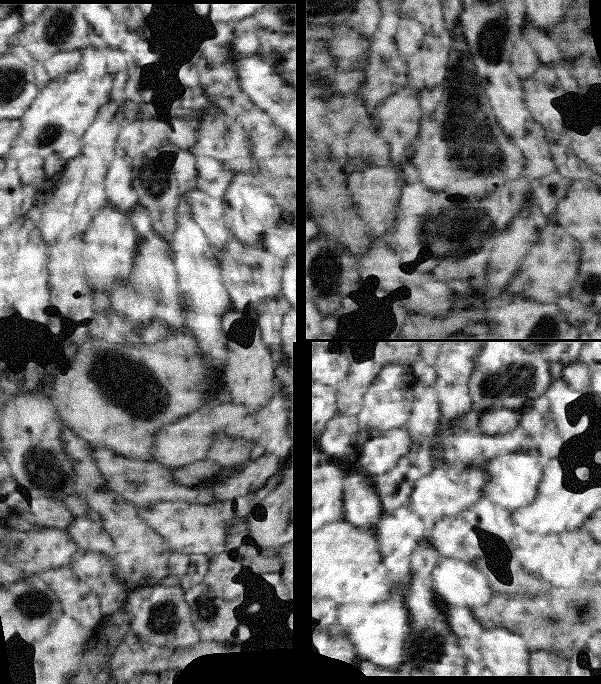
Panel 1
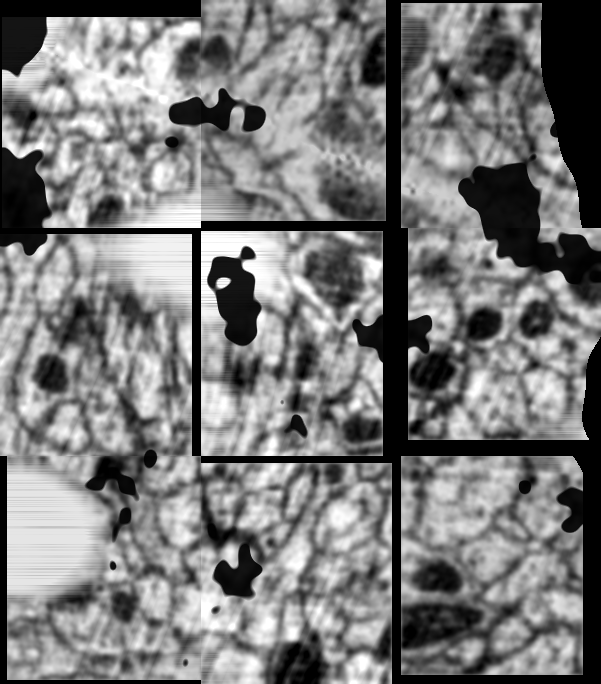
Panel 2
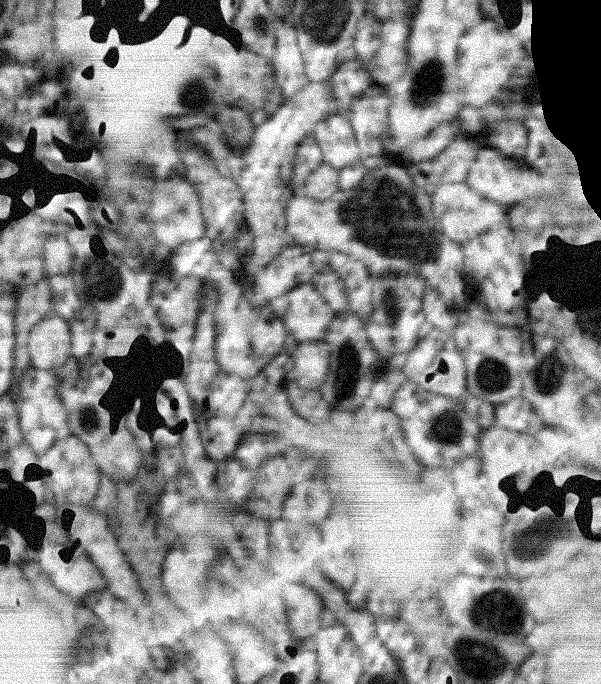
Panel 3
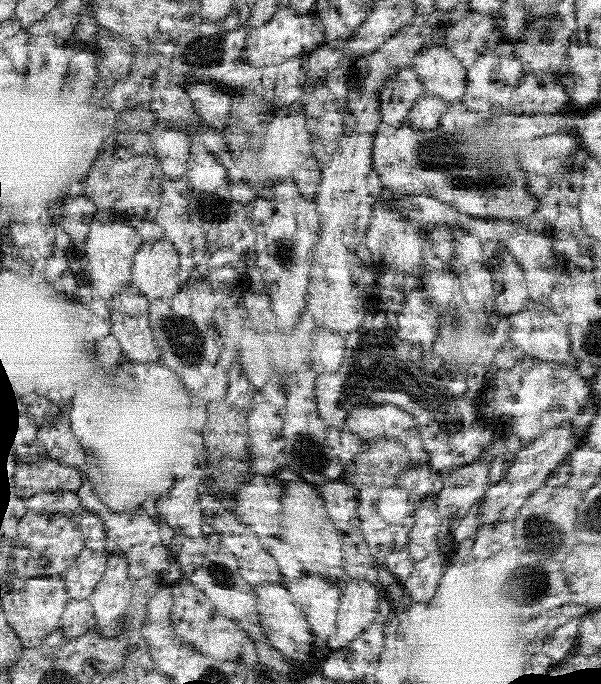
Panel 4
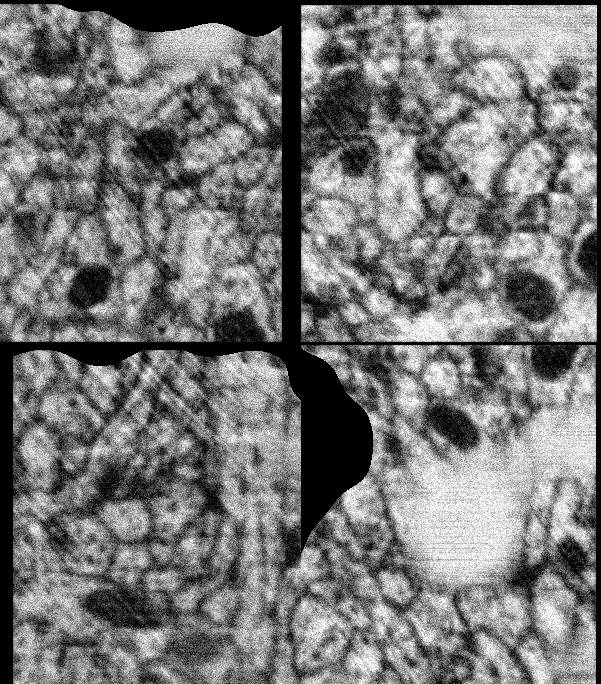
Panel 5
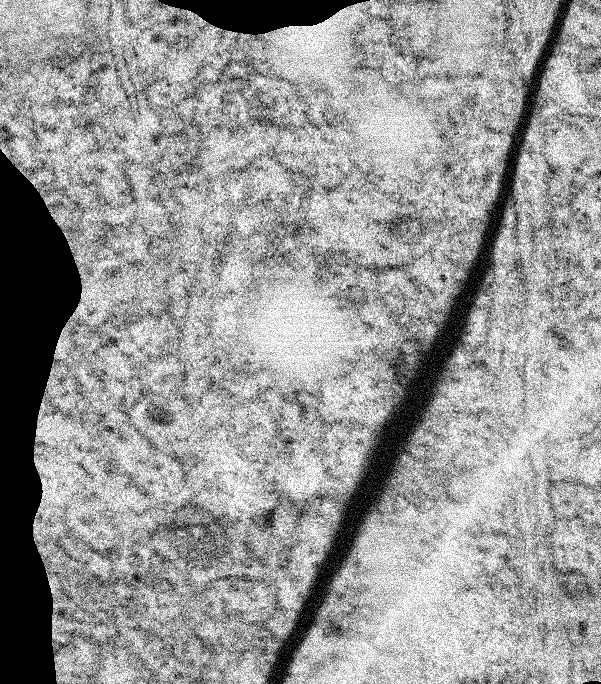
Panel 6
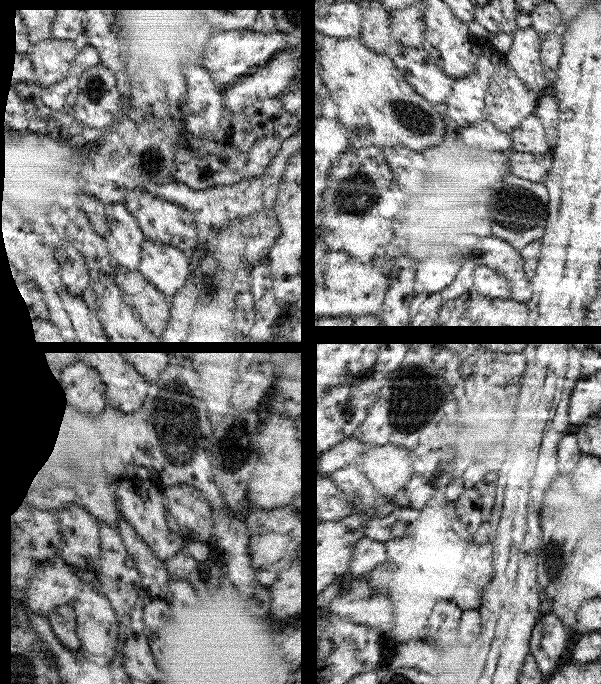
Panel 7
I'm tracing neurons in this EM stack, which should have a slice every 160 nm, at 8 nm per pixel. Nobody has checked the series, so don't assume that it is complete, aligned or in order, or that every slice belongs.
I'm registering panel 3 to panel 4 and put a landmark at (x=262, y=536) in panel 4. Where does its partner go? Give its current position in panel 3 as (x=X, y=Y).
(x=175, y=615)

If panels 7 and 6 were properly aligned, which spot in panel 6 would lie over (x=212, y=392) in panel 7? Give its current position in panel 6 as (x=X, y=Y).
(x=236, y=489)

